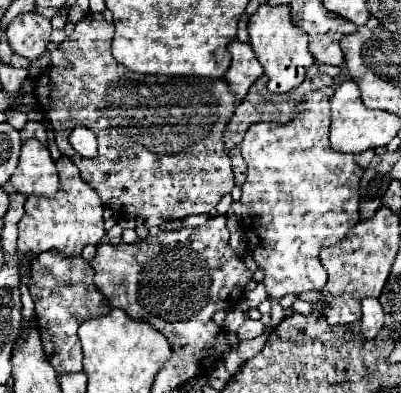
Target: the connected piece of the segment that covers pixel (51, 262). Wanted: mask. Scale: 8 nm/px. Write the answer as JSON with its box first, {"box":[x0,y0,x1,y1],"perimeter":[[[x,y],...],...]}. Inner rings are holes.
{"box":[30,253,110,375],"perimeter":[[[42,253],[32,265],[30,293],[36,303],[36,323],[42,333],[42,345],[48,361],[58,375],[70,371],[82,371],[82,349],[78,339],[78,327],[86,319],[102,317],[110,311],[110,305],[92,283],[90,265],[78,257],[66,257],[60,253]]]}

